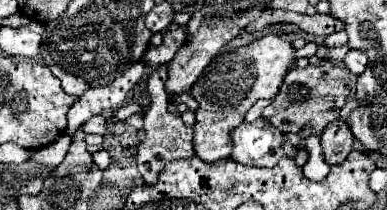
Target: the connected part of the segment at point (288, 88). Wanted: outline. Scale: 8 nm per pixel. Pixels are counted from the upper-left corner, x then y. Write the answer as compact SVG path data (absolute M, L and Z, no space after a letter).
M323 60L321 64L309 64L307 68L291 70L273 102L263 110L263 118L267 118L277 130L285 134L299 134L307 138L311 134L321 134L325 126L337 120L341 106L347 102L351 94L351 72L345 66L337 66L331 60Z

